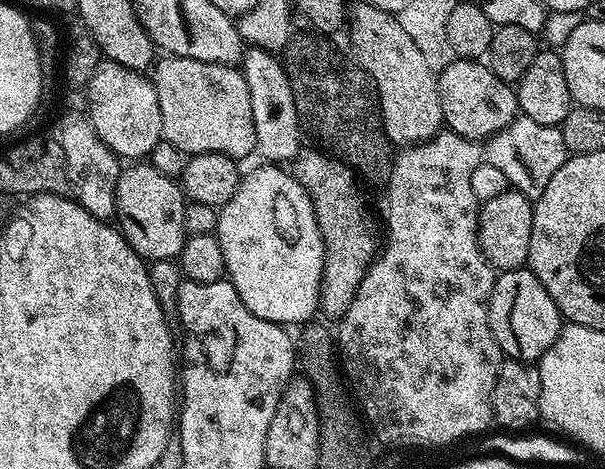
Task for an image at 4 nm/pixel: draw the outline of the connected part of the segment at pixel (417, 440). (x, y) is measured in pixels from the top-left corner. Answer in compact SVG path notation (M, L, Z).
M519 115L506 128L482 141L469 140L449 130L439 130L431 140L403 147L399 152L402 153L399 156L397 153L393 157L390 178L384 185L384 191L386 191L384 247L377 253L374 263L370 265L360 286L354 291L354 297L348 306L346 315L337 321L336 335L339 354L342 356L345 366L349 368L351 380L354 380L362 404L365 405L366 412L369 413L378 429L378 435L383 440L394 441L397 449L406 450L404 448L414 448L417 444L423 444L426 448L434 448L437 444L454 444L457 440L464 439L465 436L474 436L477 432L482 431L485 433L487 431L485 428L494 424L492 390L496 386L496 374L502 365L504 353L502 347L496 342L490 325L490 295L494 289L496 270L484 258L482 245L478 242L480 202L476 198L476 194L472 194L472 170L476 170L476 166L481 164L497 166L504 174L504 178L508 178L510 188L523 192L533 202L540 198L540 194L544 194L544 186L548 186L552 174L556 174L556 170L560 170L560 166L564 166L568 153L564 146L561 127L553 124L541 124L524 115Z

